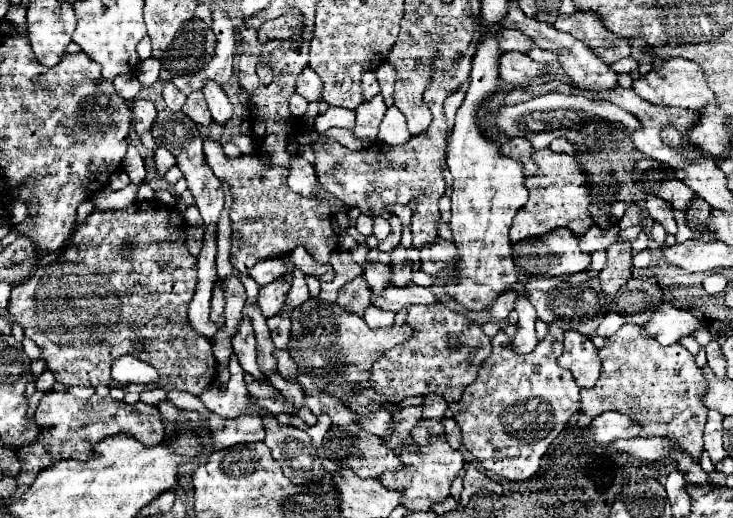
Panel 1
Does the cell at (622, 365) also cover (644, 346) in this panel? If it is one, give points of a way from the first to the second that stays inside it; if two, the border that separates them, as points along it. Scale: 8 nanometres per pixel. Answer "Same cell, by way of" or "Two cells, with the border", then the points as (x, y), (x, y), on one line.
Same cell, by way of (636, 358)

